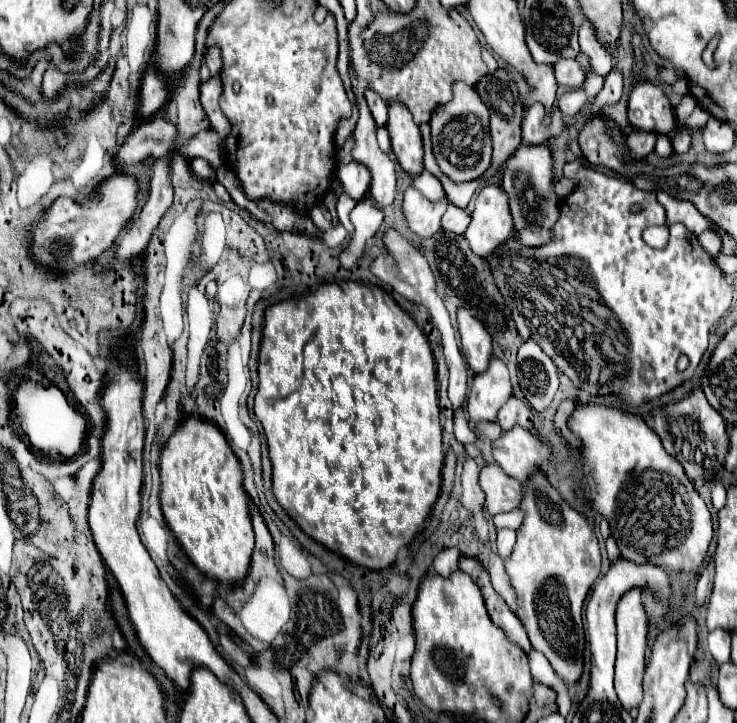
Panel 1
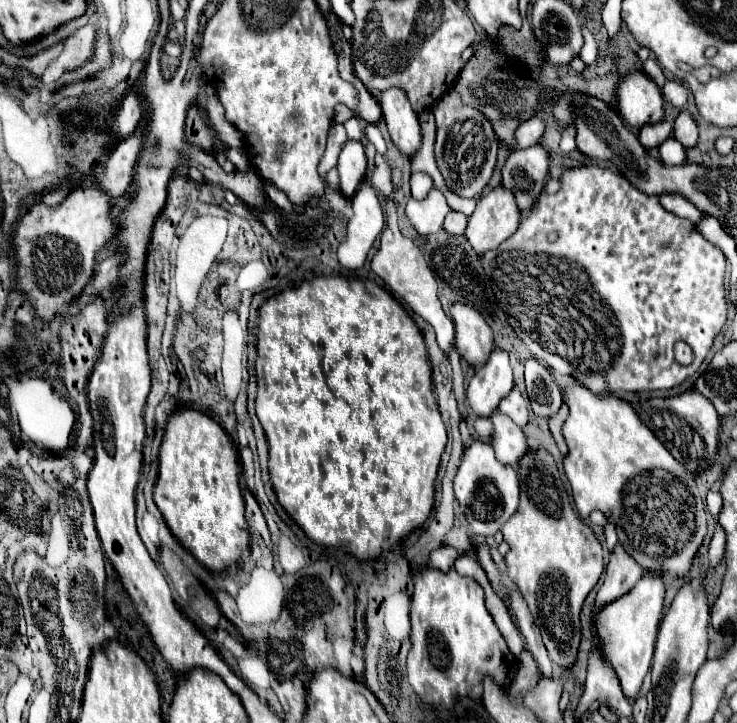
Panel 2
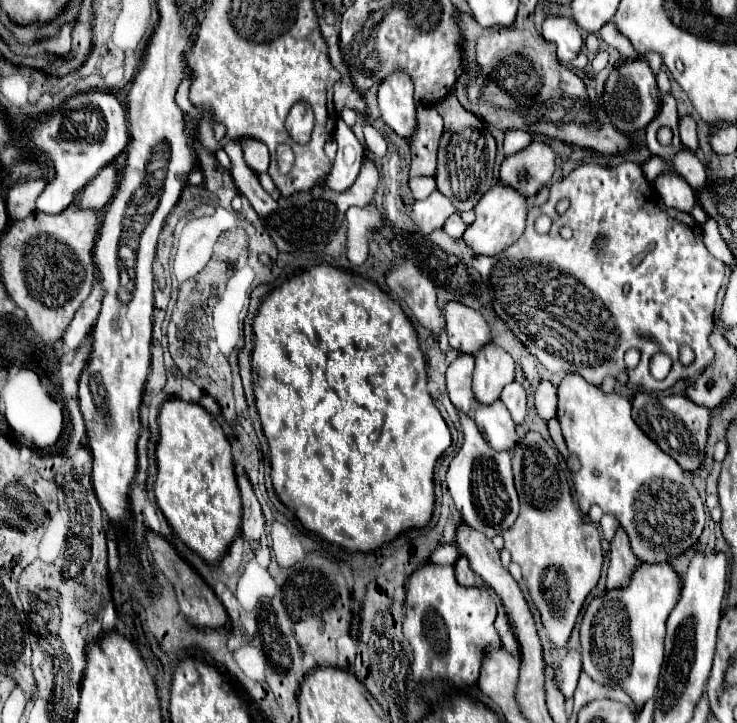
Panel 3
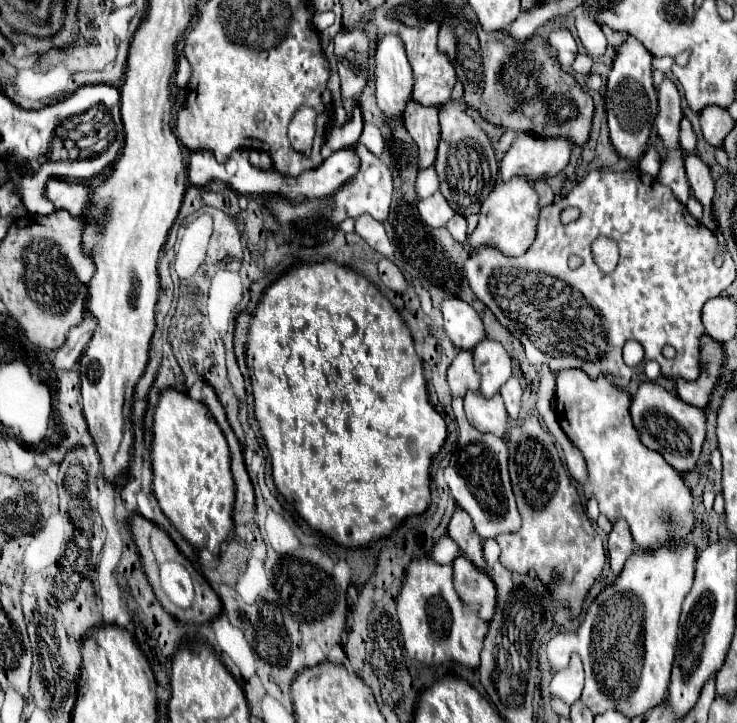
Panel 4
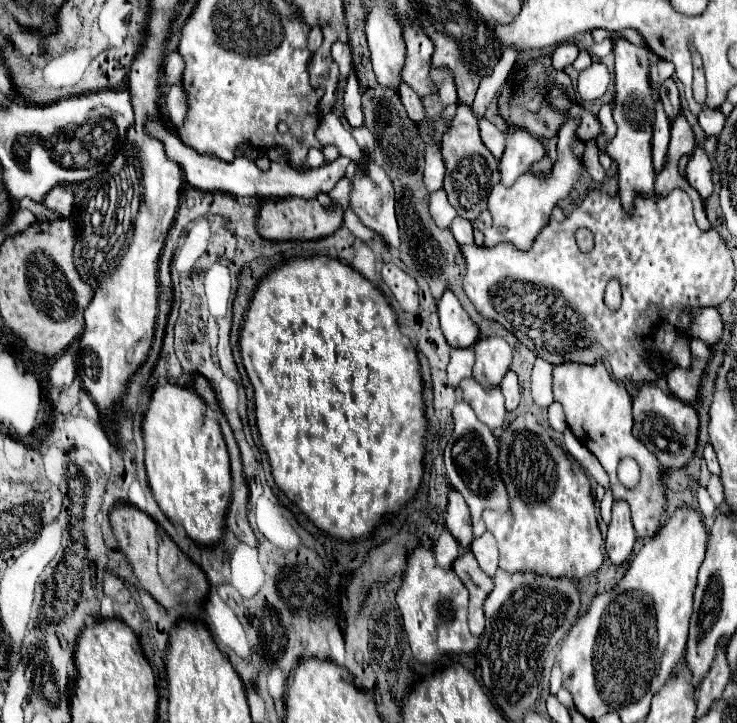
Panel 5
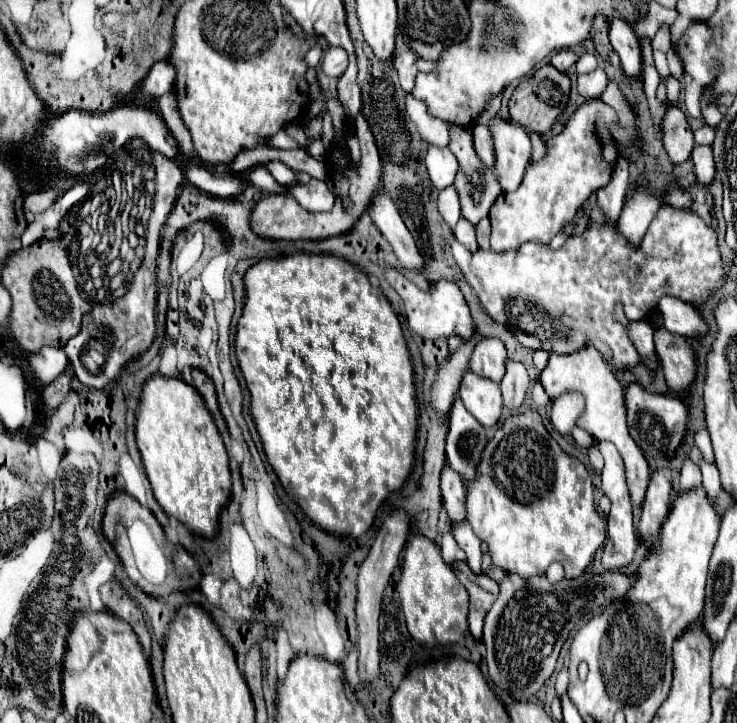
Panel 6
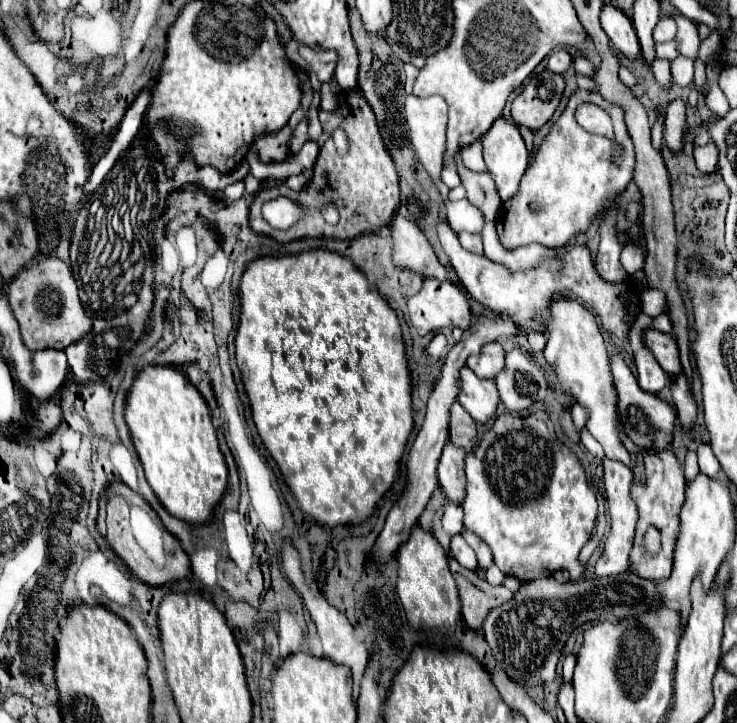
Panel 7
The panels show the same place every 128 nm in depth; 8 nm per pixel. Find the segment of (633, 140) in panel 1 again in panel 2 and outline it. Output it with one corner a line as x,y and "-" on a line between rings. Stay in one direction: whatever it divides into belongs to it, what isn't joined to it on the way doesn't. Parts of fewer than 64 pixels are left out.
662,120
662,122
658,122
658,124
648,124
648,126
644,126
644,128
640,130
640,134
638,134
638,140
640,140
640,144
642,144
646,150
650,150
650,148
660,146
670,134
672,134
672,122

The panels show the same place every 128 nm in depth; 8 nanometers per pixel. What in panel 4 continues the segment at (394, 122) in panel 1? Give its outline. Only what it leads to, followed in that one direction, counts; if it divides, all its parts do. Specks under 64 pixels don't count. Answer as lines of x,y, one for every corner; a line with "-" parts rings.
388,34
376,48
376,102
392,120
400,120
412,98
412,68
406,60
404,44
396,34

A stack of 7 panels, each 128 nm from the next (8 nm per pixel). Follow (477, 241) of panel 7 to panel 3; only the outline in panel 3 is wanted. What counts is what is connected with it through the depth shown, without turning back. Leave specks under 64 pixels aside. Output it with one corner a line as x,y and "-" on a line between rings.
456,212
456,214
452,214
452,216
446,220
444,230
446,230
448,236
452,236
452,238
462,238
462,234
464,234
464,230
466,230
466,224
464,224
464,220
460,218
460,214

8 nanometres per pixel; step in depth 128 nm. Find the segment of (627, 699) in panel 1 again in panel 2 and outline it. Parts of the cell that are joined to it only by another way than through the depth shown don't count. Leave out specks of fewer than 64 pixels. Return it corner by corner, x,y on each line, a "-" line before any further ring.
646,574
638,580
638,584
620,600
604,606
596,616
596,630
600,636
602,652
606,660
616,670
622,692
628,700
634,700
642,688
642,680
652,666
652,652
656,644
658,622
662,618
662,602
664,602
664,582
660,576

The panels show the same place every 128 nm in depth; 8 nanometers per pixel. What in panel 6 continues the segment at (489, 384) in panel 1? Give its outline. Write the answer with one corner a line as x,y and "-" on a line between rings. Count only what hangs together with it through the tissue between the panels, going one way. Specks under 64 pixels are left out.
482,338
470,356
470,370
482,378
500,382
506,360
506,348
498,338

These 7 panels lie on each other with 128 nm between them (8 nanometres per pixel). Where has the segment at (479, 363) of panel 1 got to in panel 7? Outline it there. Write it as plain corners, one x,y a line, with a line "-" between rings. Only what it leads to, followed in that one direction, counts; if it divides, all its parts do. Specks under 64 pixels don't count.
426,278
424,286
418,294
414,294
408,300
408,314
410,322
416,328
420,336
426,336
428,332
440,330
440,328
462,328
468,330
472,324
472,312
466,294
452,282
440,282
436,278

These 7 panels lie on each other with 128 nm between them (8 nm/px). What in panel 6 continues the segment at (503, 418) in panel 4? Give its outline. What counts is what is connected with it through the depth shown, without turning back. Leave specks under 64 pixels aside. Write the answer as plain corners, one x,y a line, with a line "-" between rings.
470,370
464,374
458,390
466,410
486,428
496,426
502,416
502,394
500,386
492,380
480,378

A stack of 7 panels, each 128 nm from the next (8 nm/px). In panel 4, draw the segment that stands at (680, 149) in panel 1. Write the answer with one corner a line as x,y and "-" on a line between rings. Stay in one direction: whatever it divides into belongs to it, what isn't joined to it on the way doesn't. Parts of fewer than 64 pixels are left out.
682,118
682,124
680,124
680,146
686,152
694,152
696,150
696,134
694,134
688,118

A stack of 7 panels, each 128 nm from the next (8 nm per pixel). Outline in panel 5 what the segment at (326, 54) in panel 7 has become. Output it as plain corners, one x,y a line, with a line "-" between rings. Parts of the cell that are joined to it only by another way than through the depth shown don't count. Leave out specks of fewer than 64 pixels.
334,42
332,46
332,58
336,60
338,68
340,68
340,76
348,78
348,74
352,72
352,56
350,56
350,46
346,42

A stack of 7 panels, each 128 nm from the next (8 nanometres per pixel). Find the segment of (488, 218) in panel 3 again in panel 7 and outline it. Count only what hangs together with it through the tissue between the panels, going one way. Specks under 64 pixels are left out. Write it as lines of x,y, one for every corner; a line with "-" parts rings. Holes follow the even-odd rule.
576,90
576,94
572,94
566,110
562,112
562,116
556,120
556,124
550,128
548,136
544,138
542,146
538,148
536,156
532,158
522,184
518,188
518,192
506,200
500,206
500,216
496,218
496,230
498,230
498,240
506,250
514,250
518,246
526,246
526,244
542,244
546,248
558,248
564,246
572,240
572,236
584,232
594,218
598,218
602,214
602,210
610,204
610,200
620,194
632,180
632,168
634,168
634,146
630,140
630,134
626,130
624,124
624,112
620,106
606,102
598,92
586,92
586,90
-
590,102
596,104
600,108
604,108
612,122
614,122
614,142
622,146
622,164
612,162
612,140
606,136
598,136
592,132
586,132
574,118
574,112
580,104

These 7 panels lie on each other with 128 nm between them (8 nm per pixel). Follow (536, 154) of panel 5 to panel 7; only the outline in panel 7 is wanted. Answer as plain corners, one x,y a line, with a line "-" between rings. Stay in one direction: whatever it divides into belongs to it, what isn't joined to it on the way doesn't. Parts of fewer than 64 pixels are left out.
498,118
482,136
482,144
484,162
496,180
500,198
512,198
520,186
520,178
524,176
530,158
518,126

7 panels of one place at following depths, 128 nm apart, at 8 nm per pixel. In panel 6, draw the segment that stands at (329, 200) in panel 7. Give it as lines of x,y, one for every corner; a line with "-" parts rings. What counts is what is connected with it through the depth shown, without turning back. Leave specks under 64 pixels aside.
362,114
354,120
352,130
358,132
358,140
360,140
360,148
362,148
360,164
352,164
348,154
344,156
342,148
336,148
332,152
332,160
334,160
332,170
338,172
338,170
346,168
346,174
350,178
350,190
348,190
346,200
338,198
330,212
308,212
294,200
292,194
268,194
268,196
260,198
258,204
252,210
252,230
258,236
272,238
272,240
324,240
324,238
344,234
354,226
358,216
362,216
366,212
368,200
372,200
372,192
376,192
376,188
380,188
380,168
382,168
382,164
380,164
380,156
378,156
374,136
372,136
370,126
368,126
368,122
364,120

